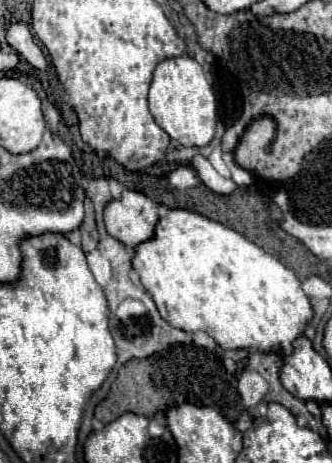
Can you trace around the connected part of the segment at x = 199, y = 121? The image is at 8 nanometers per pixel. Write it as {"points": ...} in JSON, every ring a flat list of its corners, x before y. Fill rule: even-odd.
{"points":[[191,56,169,58,155,68,149,90,149,110,155,122,185,148,203,148,215,138,217,100,205,80,203,68]]}

